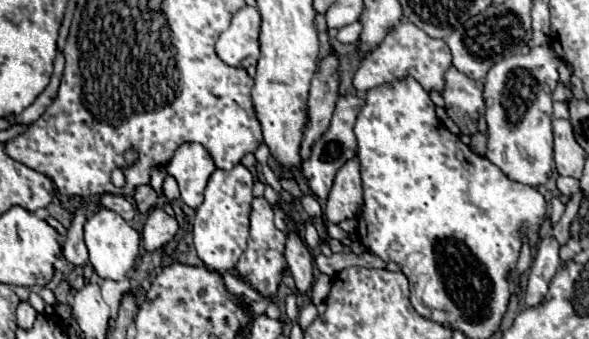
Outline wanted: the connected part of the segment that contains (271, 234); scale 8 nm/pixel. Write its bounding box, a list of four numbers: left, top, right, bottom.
[234,198,288,298]

